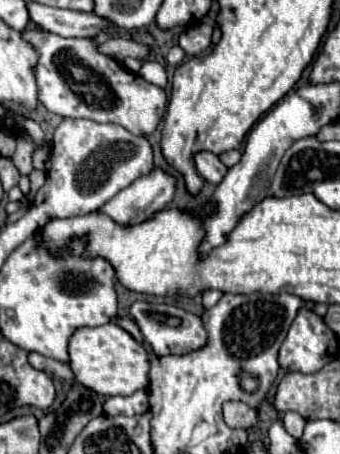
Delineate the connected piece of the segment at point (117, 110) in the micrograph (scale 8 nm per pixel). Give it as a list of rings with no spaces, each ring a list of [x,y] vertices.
[[[44,30],[24,32],[40,52],[36,82],[40,84],[40,102],[48,112],[70,118],[88,118],[94,122],[112,122],[124,126],[136,136],[150,136],[164,112],[166,94],[162,88],[148,84],[142,76],[128,72],[114,58],[102,54],[90,38],[64,38]]]

